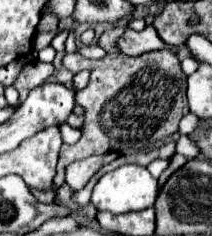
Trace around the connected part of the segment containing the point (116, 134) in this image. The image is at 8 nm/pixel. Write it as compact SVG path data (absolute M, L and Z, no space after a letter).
M114 26L102 33L100 45L108 55L100 61L90 61L80 53L68 53L62 60L63 66L71 72L92 69L90 83L76 93L76 103L84 109L86 123L82 139L76 145L62 145L52 191L32 191L40 203L54 203L54 191L64 183L64 171L70 163L108 151L144 149L154 141L170 137L178 129L178 121L188 113L186 75L180 67L178 55L170 49L160 49L140 57L122 57L116 47L116 39L120 38L125 29Z

